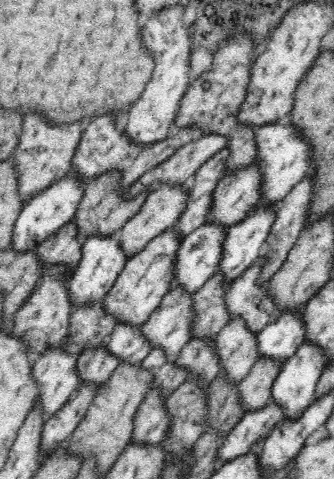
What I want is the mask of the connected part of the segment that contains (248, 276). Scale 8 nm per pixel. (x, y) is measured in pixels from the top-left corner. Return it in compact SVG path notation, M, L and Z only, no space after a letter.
M260 256L248 270L244 270L228 290L228 310L234 316L242 316L250 330L258 332L278 316L276 300L270 292L270 282L260 282L260 274L268 262L268 256Z

